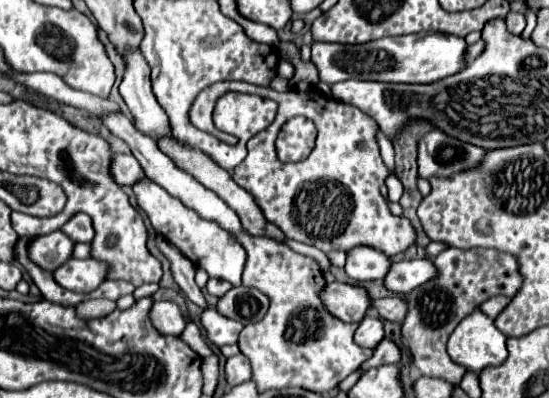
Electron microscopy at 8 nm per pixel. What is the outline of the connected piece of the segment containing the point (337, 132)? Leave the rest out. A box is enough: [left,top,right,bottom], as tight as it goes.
[191,81,415,255]

